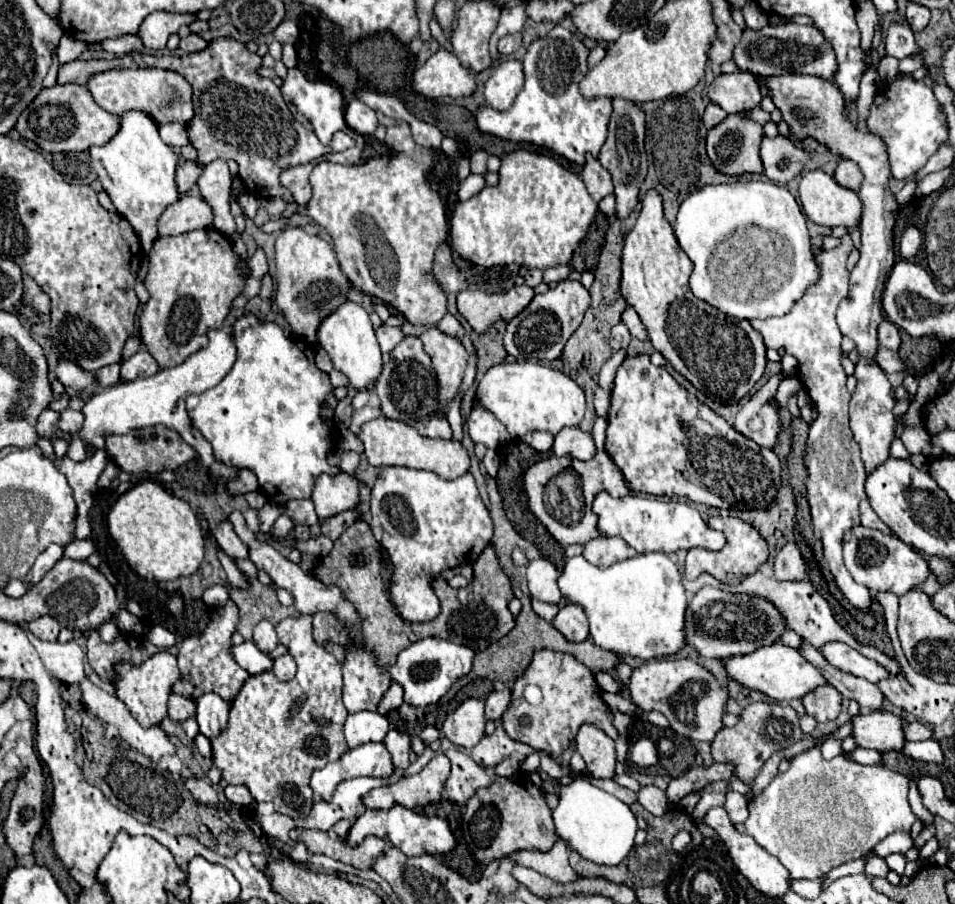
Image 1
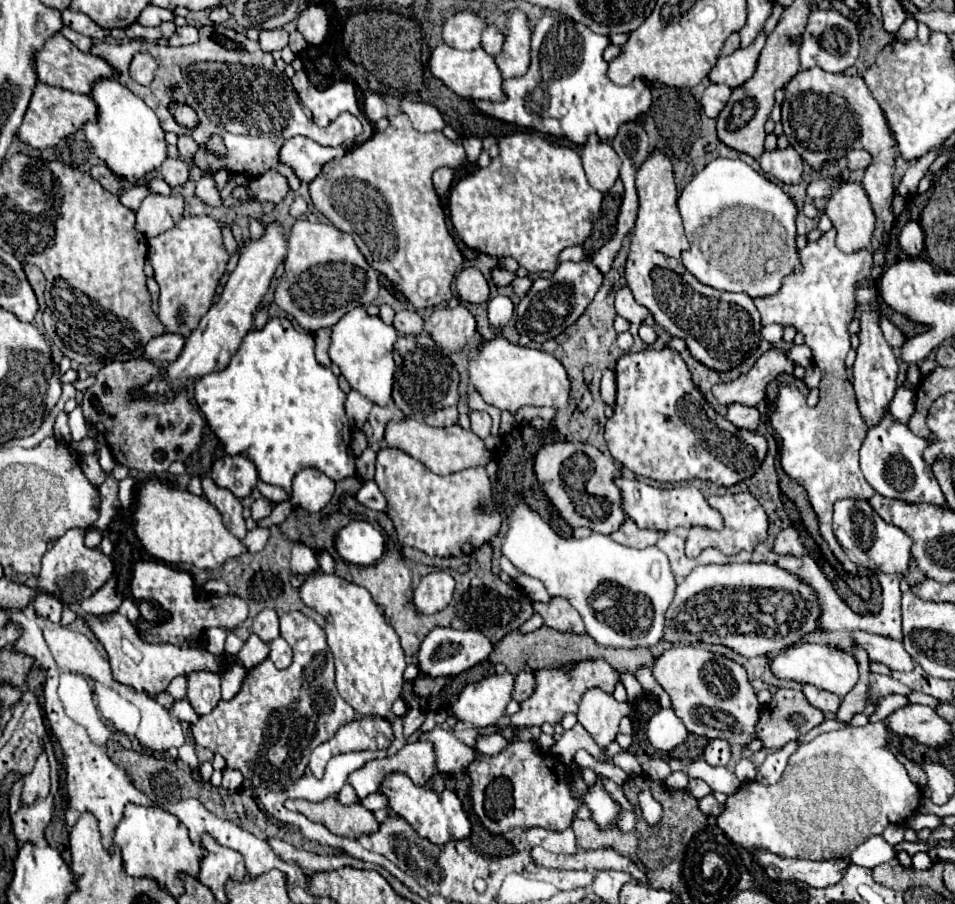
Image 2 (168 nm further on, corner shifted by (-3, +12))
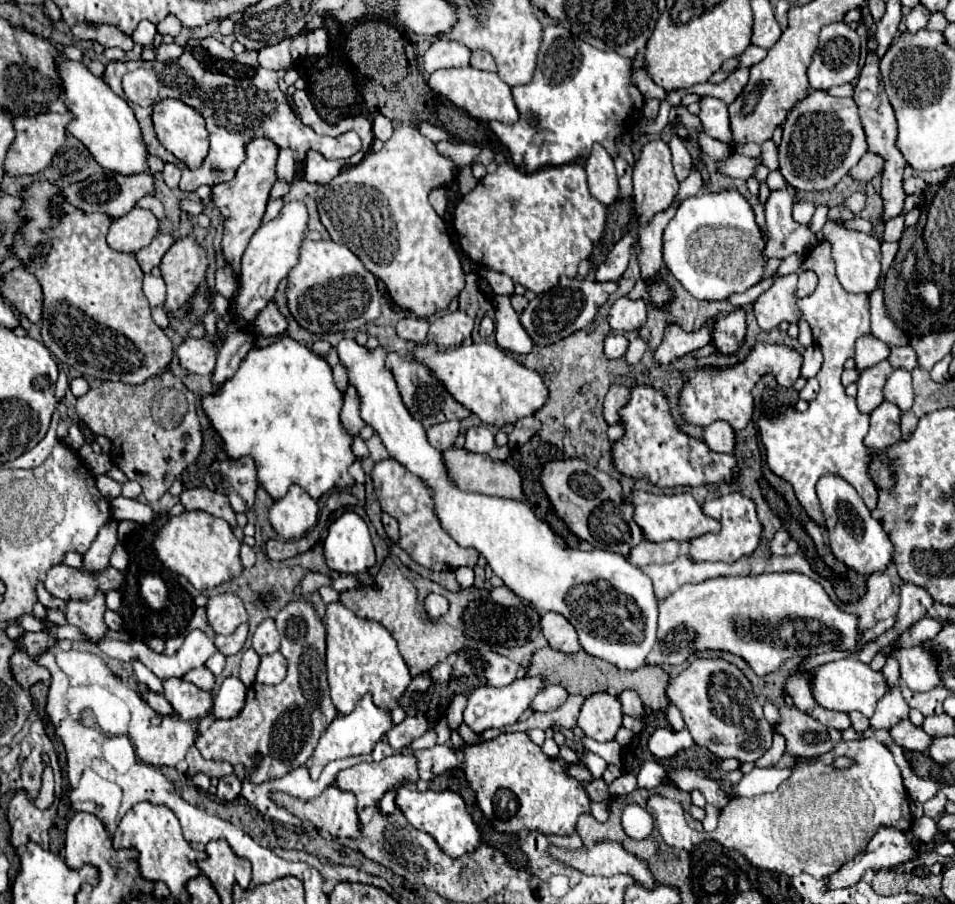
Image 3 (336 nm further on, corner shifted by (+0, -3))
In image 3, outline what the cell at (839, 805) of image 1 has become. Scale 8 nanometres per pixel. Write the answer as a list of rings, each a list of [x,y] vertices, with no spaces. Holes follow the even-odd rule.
[[[875,739],[839,743],[833,751],[821,755],[821,761],[811,763],[811,765],[799,765],[793,771],[793,775],[785,783],[781,783],[777,787],[777,791],[773,791],[773,793],[761,793],[751,799],[731,797],[729,803],[723,807],[723,811],[719,815],[717,831],[713,831],[713,833],[697,833],[691,827],[687,827],[681,805],[673,799],[663,797],[663,795],[651,795],[647,799],[647,809],[653,813],[653,819],[657,823],[657,829],[661,833],[663,841],[671,847],[689,851],[705,839],[723,839],[721,841],[723,847],[737,849],[755,867],[779,871],[789,877],[795,877],[799,873],[809,873],[815,879],[827,877],[827,875],[839,871],[843,867],[843,863],[847,863],[849,859],[855,859],[855,855],[859,855],[867,847],[869,839],[875,835],[875,831],[879,827],[893,825],[901,831],[907,831],[913,821],[913,817],[909,813],[909,797],[903,787],[901,771],[899,771],[897,763],[893,761],[893,755],[889,753],[889,749]],[[841,755],[853,757],[857,761],[857,765],[843,769],[843,771],[829,767],[829,763]]]

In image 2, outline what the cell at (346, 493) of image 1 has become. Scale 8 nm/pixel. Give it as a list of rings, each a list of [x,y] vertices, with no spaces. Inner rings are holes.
[[[304,468],[296,474],[292,486],[292,504],[308,512],[320,512],[334,496],[336,482],[328,480],[324,472],[316,468]]]

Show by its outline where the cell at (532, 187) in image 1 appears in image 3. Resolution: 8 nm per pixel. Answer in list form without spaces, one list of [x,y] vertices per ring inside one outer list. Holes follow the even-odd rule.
[[[505,161],[493,175],[485,175],[477,187],[457,203],[453,219],[461,249],[475,263],[481,263],[485,257],[485,267],[509,275],[513,283],[519,283],[525,289],[543,293],[555,287],[559,277],[577,275],[577,265],[591,255],[593,245],[605,231],[607,209],[589,193],[587,175],[581,165],[569,163],[561,167],[541,167],[535,173],[523,173],[511,161]]]

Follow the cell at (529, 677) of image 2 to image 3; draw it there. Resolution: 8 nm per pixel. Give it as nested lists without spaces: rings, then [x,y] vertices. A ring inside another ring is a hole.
[[[549,685],[537,693],[531,707],[533,707],[533,711],[555,711],[561,703],[565,703],[567,697],[569,697],[569,693],[561,685]]]

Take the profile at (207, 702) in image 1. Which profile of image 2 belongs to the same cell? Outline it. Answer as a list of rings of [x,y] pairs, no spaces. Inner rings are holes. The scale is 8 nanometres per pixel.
[[[218,672],[188,674],[188,702],[200,716],[210,714],[220,702],[220,674]]]

